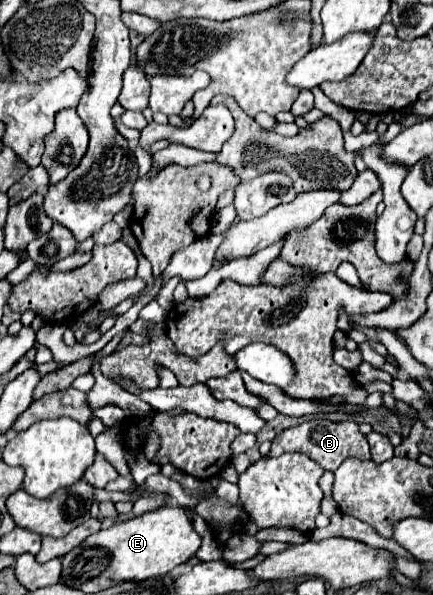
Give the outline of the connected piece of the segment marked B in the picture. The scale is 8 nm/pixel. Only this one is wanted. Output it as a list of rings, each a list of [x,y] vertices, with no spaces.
[[[313,419],[313,421],[307,421],[307,423],[301,423],[297,427],[291,427],[291,429],[285,429],[283,433],[279,433],[275,439],[273,439],[273,445],[271,445],[271,451],[267,457],[277,457],[277,455],[283,455],[283,453],[305,453],[307,457],[311,457],[315,463],[319,463],[323,469],[327,471],[333,471],[337,469],[345,459],[349,457],[357,457],[357,459],[371,459],[371,453],[369,453],[369,445],[367,445],[367,439],[365,435],[359,431],[359,425],[355,421],[341,421],[341,423],[335,423],[335,421],[327,421],[327,419]]]

